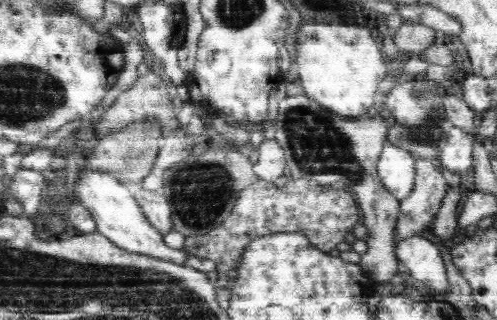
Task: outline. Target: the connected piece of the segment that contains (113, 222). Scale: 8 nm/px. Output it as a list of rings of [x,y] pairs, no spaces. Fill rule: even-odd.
[[[92,169],[77,175],[77,181],[72,183],[77,198],[93,216],[97,224],[97,233],[128,252],[187,265],[188,254],[183,249],[174,249],[164,243],[163,234],[148,222],[146,215],[136,202],[133,188],[118,181],[114,173]]]

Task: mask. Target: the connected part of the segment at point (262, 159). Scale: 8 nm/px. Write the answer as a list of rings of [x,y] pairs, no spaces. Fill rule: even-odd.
[[[265,139],[259,146],[258,162],[253,172],[262,180],[274,182],[282,174],[287,174],[287,161],[284,150],[276,139]]]

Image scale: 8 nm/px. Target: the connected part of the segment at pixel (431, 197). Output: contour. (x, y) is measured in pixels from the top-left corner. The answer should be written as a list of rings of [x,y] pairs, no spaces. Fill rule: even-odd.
[[[416,158],[414,188],[400,201],[400,212],[395,226],[396,242],[432,226],[448,188],[442,169],[436,168],[427,159]]]

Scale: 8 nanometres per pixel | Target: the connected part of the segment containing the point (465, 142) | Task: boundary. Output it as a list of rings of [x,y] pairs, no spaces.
[[[450,126],[446,140],[441,143],[439,160],[442,169],[458,174],[467,182],[472,171],[474,135],[459,128]]]

